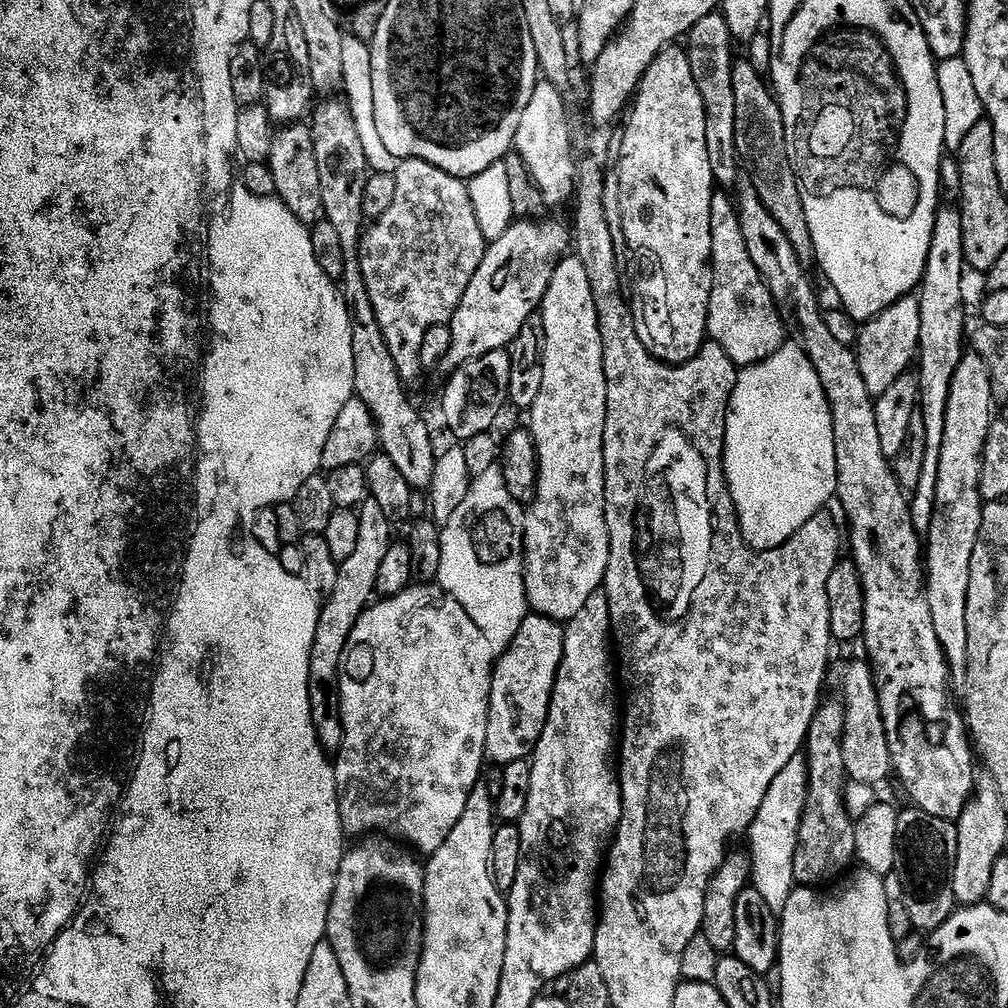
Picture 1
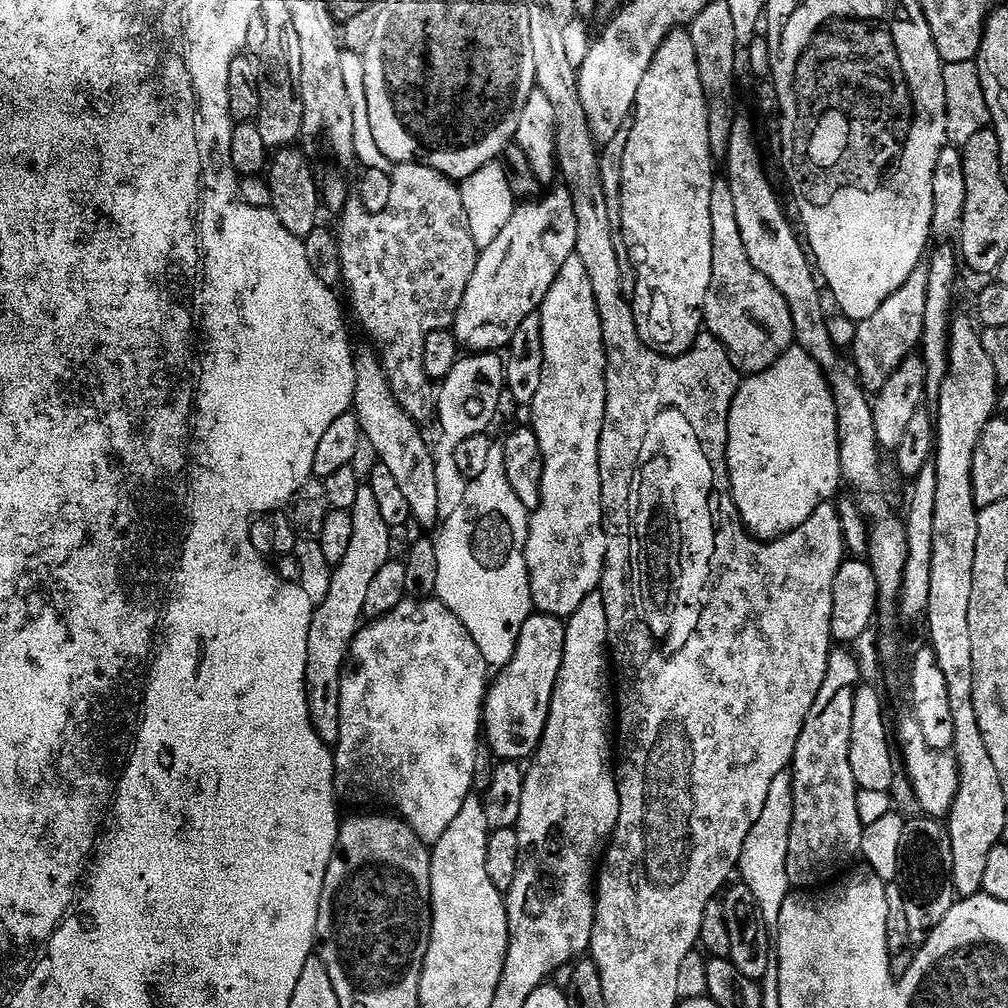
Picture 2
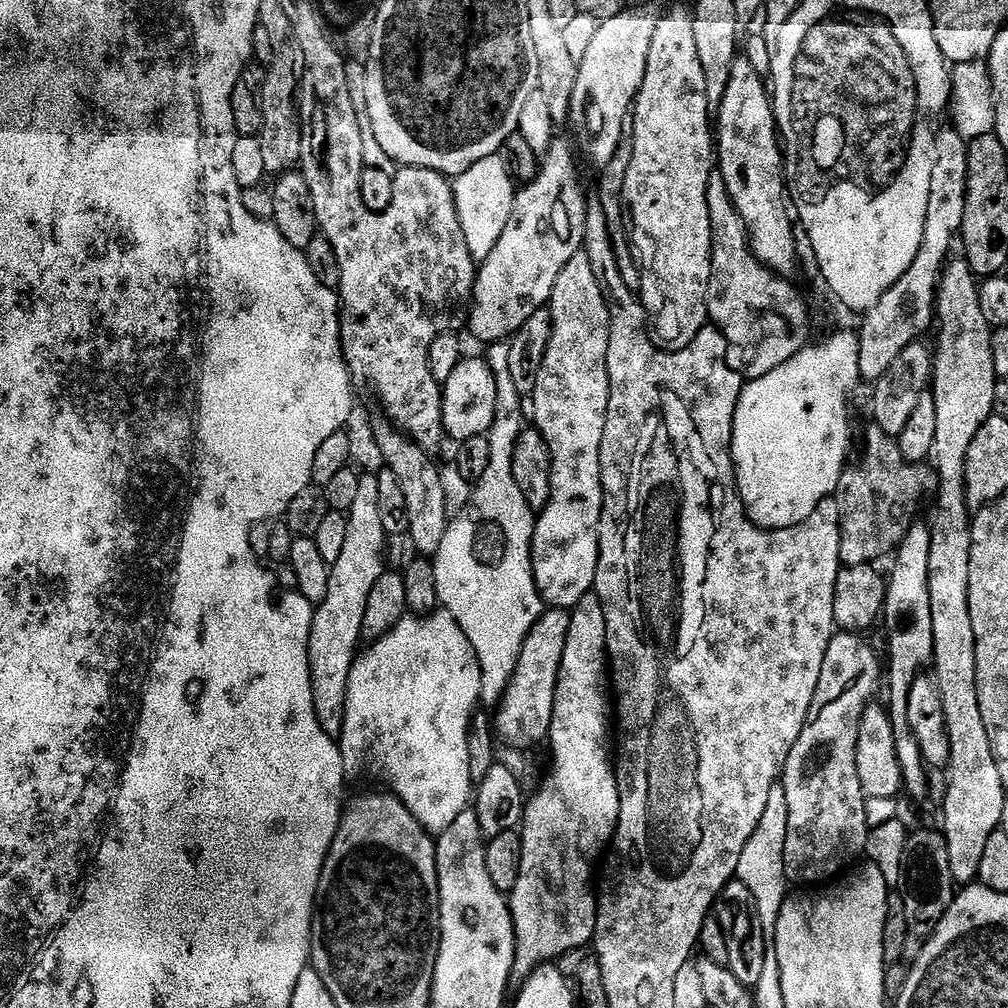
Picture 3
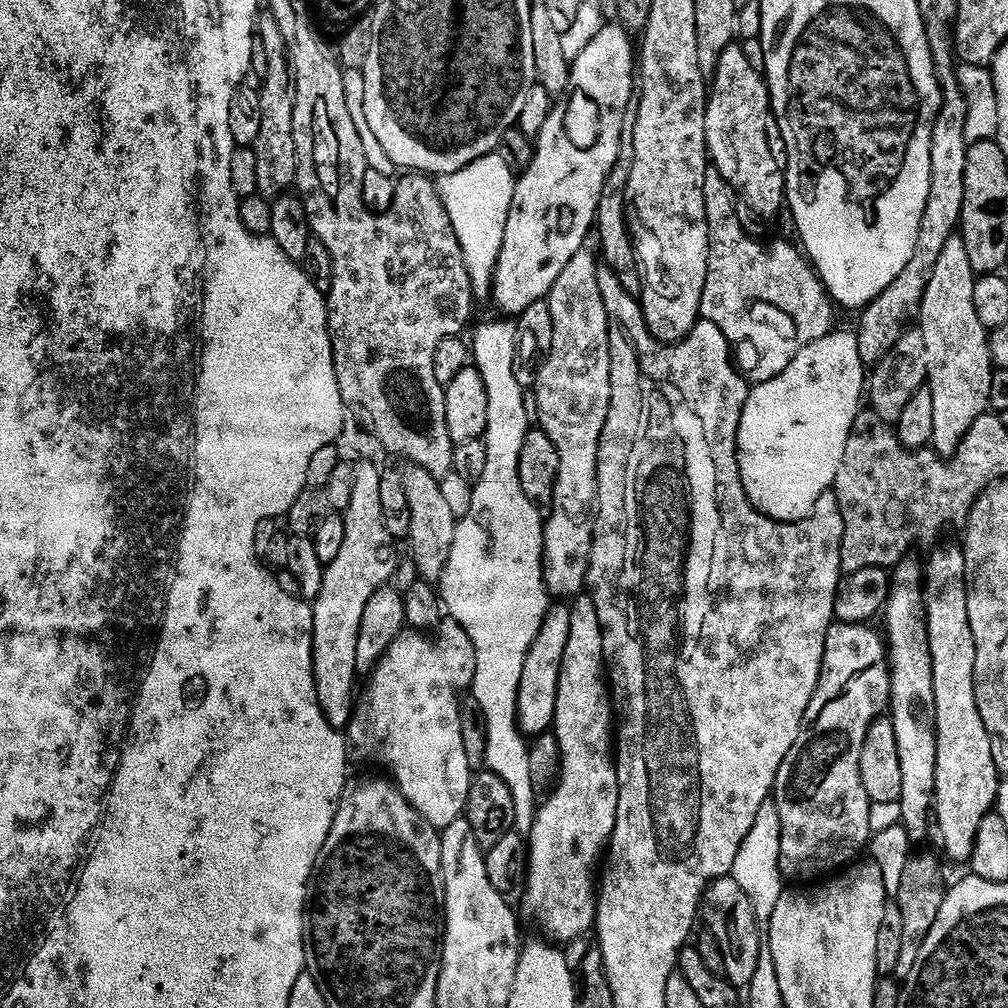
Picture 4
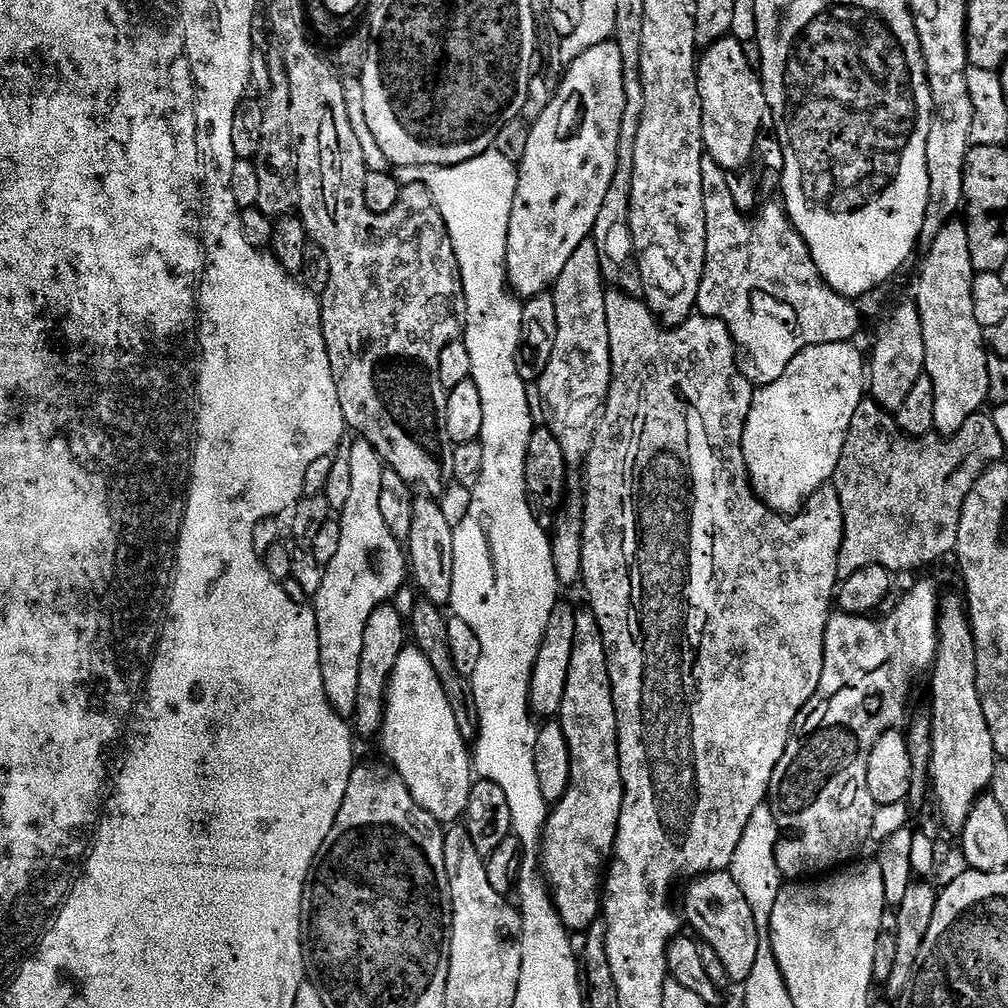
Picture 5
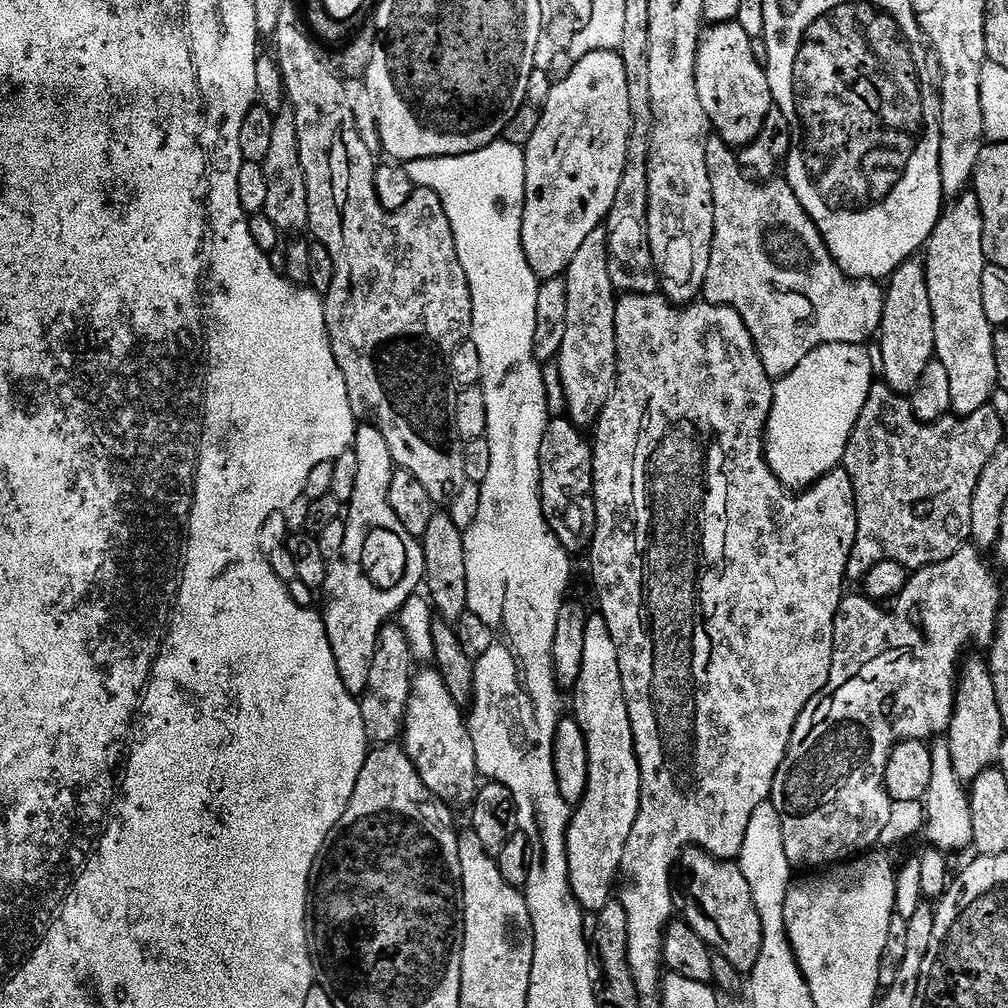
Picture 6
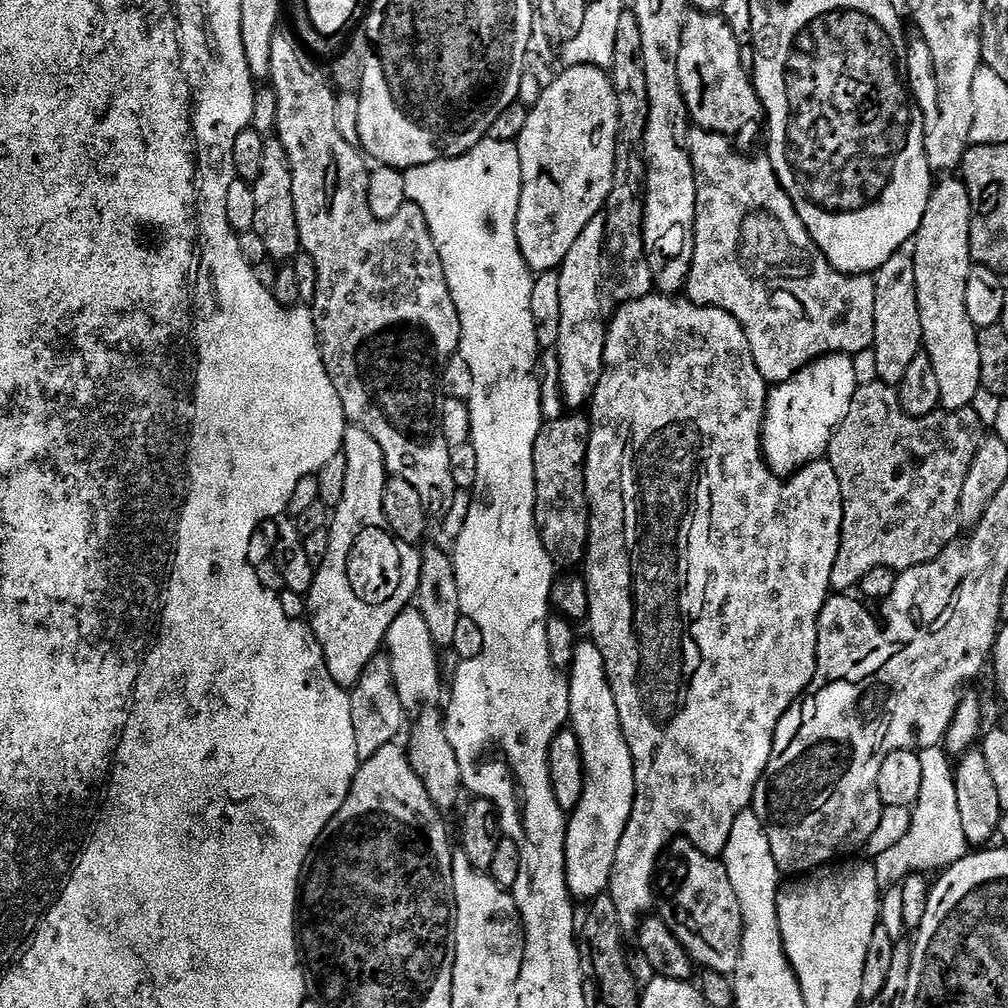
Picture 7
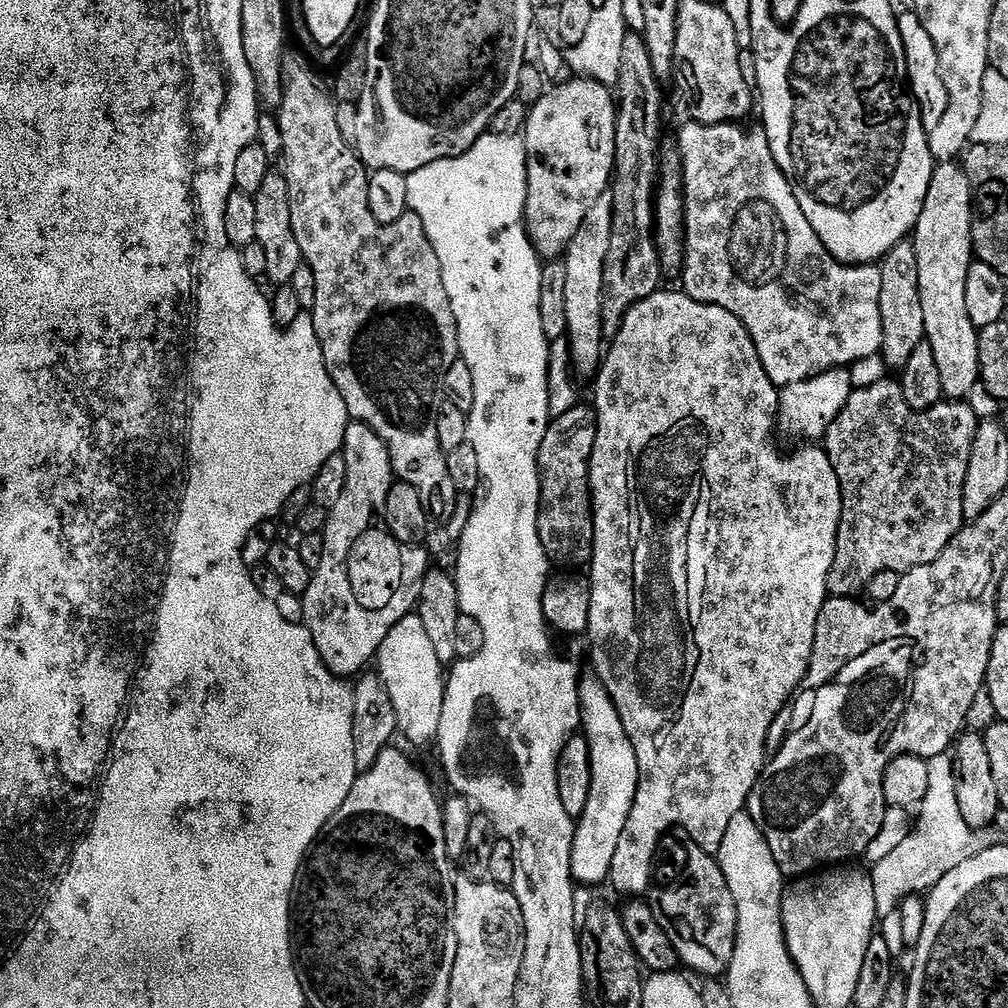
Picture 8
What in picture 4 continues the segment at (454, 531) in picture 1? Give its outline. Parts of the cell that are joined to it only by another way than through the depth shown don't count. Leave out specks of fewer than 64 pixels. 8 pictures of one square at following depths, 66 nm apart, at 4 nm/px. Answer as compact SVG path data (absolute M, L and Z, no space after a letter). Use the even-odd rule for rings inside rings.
M504 322L508 324L484 324L470 339L470 356L474 361L474 367L479 372L482 382L484 383L484 393L488 399L488 409L486 410L486 430L482 437L486 446L486 470L482 474L482 478L474 485L472 489L472 501L470 502L470 510L460 519L456 525L456 533L454 534L454 546L450 550L450 558L446 562L446 570L442 581L442 604L446 609L447 615L459 624L462 630L466 630L466 634L470 638L470 642L476 651L476 673L474 674L474 682L470 689L471 699L480 707L482 714L486 714L486 734L488 741L486 742L486 768L487 771L498 774L498 778L506 781L510 788L515 802L515 829L527 834L531 832L533 820L536 817L538 807L538 797L534 794L534 788L529 782L530 778L530 758L528 757L529 741L523 732L520 731L516 722L516 699L518 698L518 686L522 682L522 666L526 666L526 654L530 654L530 646L534 646L534 638L538 638L538 630L542 630L542 622L546 618L550 607L550 597L548 587L544 584L544 520L541 513L530 502L530 498L526 498L526 494L522 494L522 482L518 478L518 458L522 458L522 442L526 438L526 434L530 430L528 424L528 416L530 420L530 408L524 405L525 389L518 386L518 378L514 378L514 354L516 353L516 330L517 325L512 322Z

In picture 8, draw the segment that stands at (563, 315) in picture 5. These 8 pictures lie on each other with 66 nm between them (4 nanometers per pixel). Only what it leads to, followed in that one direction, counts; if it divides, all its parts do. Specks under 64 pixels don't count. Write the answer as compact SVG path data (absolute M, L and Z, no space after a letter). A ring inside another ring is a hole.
M605 194L590 206L590 214L582 218L582 226L578 226L578 234L568 244L568 250L562 257L566 266L566 286L564 301L566 302L566 339L568 349L572 352L572 366L577 377L595 377L600 371L602 353L605 351L604 335L604 267L606 254L610 250L610 230L612 229L612 197Z

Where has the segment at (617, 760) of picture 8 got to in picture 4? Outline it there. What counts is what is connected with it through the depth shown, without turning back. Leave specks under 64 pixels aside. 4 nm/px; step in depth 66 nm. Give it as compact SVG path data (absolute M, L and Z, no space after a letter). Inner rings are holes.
M581 594L575 597L570 607L570 639L566 641L566 654L562 654L562 674L558 678L554 725L560 747L560 779L537 807L532 830L526 836L528 874L522 897L523 907L528 907L529 914L544 927L545 934L549 936L545 937L560 946L593 931L598 884L595 879L592 881L592 871L596 868L596 859L605 855L614 834L620 797L614 759L614 705L604 662L604 627L600 625L598 610L591 595Z

